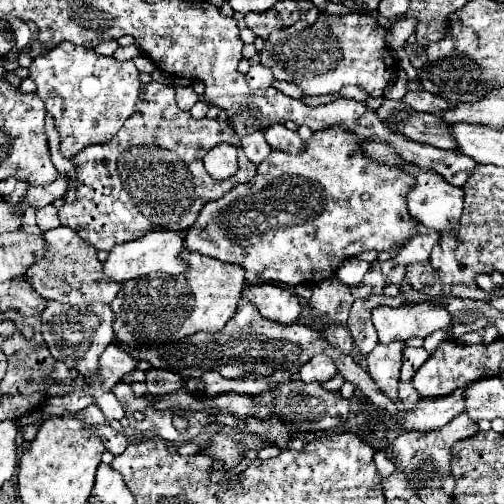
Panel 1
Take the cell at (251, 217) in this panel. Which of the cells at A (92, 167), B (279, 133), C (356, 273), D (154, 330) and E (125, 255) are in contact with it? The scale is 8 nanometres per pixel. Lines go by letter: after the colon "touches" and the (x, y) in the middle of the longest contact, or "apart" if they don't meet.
A: touches (221, 196)
B: touches (291, 152)
C: touches (343, 262)
D: touches (221, 260)
E: touches (184, 241)

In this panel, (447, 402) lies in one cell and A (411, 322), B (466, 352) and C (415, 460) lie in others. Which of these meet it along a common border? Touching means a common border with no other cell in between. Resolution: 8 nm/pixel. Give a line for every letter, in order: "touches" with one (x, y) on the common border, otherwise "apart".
A: apart
B: touches (445, 394)
C: touches (435, 428)

